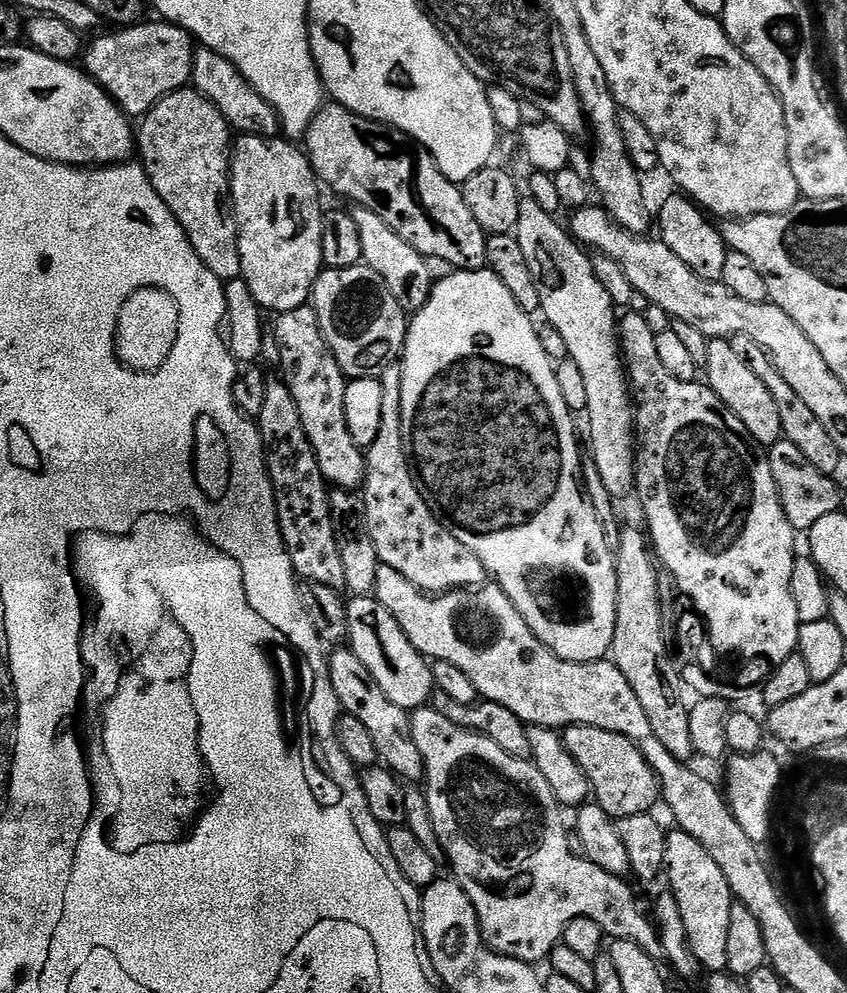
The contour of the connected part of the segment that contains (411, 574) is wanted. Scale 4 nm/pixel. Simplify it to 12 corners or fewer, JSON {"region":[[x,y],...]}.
{"region":[[383,369],[362,523],[387,571],[425,594],[489,579],[425,500],[402,442],[402,378]]}

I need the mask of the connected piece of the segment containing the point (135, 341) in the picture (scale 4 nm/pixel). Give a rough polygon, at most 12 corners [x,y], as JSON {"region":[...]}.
{"region":[[144,288],[124,310],[120,354],[164,370],[183,339],[183,305]]}

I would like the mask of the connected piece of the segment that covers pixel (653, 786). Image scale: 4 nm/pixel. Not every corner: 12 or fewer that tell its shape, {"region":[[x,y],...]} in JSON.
{"region":[[569,724],[562,741],[594,803],[653,811],[660,779],[630,738]]}

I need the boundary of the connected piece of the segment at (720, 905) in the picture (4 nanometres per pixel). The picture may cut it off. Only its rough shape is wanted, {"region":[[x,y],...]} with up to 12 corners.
{"region":[[690,834],[664,842],[667,887],[705,973],[728,966],[726,874]]}

